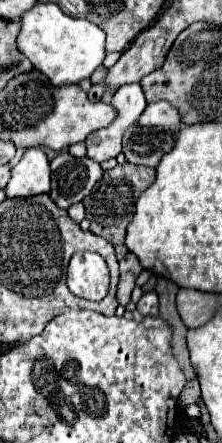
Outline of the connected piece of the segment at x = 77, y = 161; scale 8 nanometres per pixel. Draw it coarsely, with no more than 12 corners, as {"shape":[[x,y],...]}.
{"shape":[[67,151],[51,161],[49,197],[69,209],[87,197],[103,169]]}

